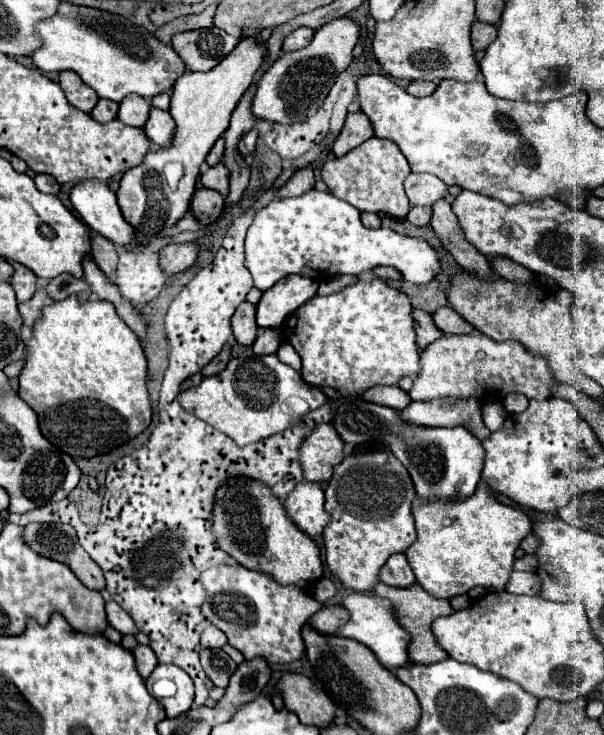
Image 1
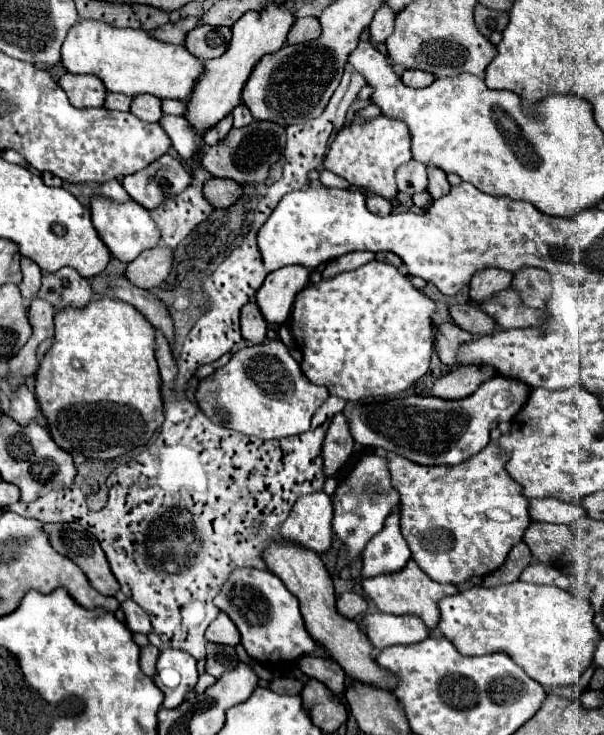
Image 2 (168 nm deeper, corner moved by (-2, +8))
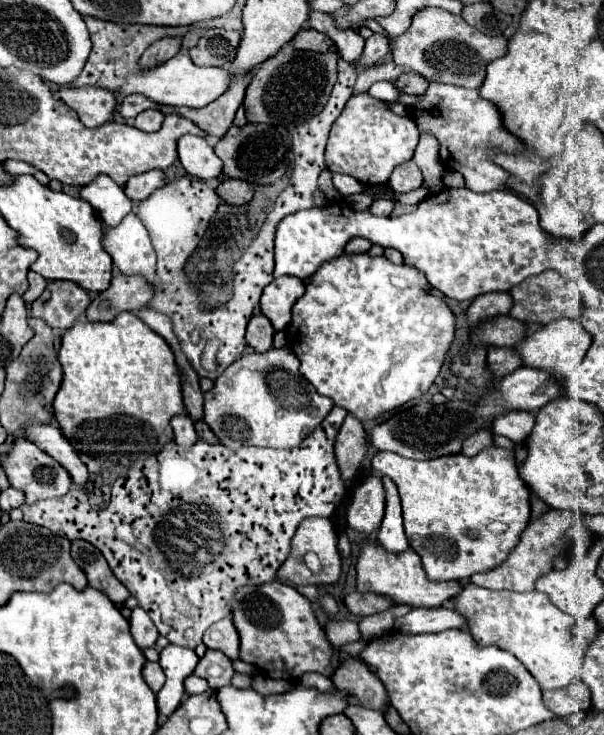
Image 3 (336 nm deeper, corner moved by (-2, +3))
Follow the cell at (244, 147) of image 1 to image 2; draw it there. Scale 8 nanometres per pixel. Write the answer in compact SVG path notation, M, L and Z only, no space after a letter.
M237 105L233 109L233 117L235 117L235 123L233 123L235 127L245 127L245 125L249 125L253 121L253 117L251 117L251 113L249 113L249 109L245 105Z

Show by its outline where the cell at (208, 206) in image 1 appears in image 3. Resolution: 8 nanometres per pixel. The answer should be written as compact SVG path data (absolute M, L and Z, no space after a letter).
M223 180L217 186L217 196L227 204L247 204L253 198L253 186L245 180Z

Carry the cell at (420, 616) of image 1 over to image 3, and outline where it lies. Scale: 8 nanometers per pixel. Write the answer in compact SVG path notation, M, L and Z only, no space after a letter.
M369 540L359 556L357 562L357 590L359 592L373 592L379 596L391 598L395 604L405 606L421 606L421 608L441 608L447 600L457 596L461 592L461 584L451 582L431 582L425 576L425 570L421 566L421 558L409 548L407 552L401 552L401 556L393 556L379 548L373 540Z

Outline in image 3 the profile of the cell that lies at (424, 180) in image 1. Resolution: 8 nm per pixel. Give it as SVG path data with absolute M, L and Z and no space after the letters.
M411 160L411 162L405 162L405 164L399 164L391 178L389 178L389 188L395 192L395 194L407 194L407 192L413 192L417 190L419 186L423 184L423 178L421 178L421 172L417 168L417 164Z

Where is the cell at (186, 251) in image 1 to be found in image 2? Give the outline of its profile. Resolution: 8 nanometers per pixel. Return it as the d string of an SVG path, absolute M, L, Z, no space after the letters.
M155 247L143 251L135 261L131 261L123 277L141 289L157 287L171 271L171 251L167 247Z

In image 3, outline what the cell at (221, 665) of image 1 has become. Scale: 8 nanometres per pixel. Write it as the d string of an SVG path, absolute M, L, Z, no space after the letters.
M207 650L195 668L195 676L205 678L211 690L219 690L231 684L231 678L235 676L235 668L233 662L223 652Z

